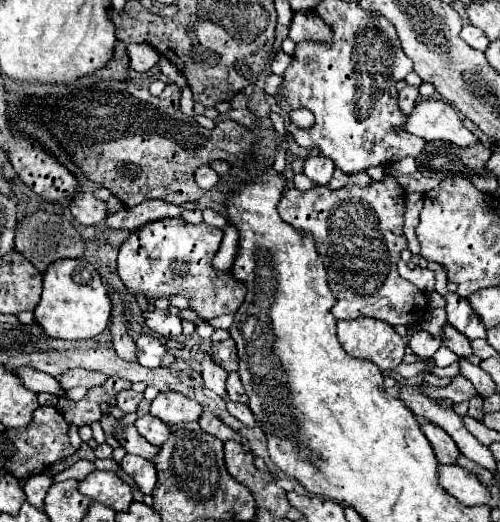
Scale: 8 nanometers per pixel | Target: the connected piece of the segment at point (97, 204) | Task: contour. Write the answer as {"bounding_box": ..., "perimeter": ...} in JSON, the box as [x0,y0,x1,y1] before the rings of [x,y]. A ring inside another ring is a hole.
{"bounding_box":[70,193,108,225],"perimeter":[[[92,193],[74,195],[70,201],[70,211],[82,225],[98,225],[108,217],[108,205],[100,199],[94,199]]]}

